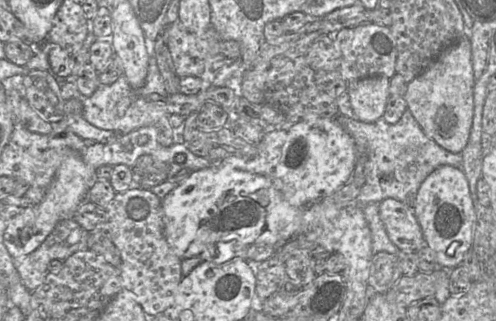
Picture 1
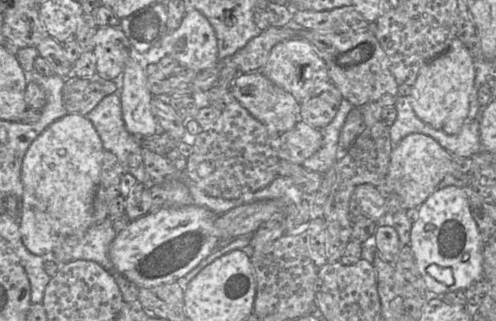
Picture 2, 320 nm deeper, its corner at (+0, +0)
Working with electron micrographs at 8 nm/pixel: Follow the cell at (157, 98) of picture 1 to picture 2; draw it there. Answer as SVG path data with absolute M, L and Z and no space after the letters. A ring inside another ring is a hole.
M113 93L105 96L98 105L88 113L87 118L96 129L104 150L117 156L124 173L132 174L138 183L148 185L140 140L146 136L130 134L122 118L120 95Z

